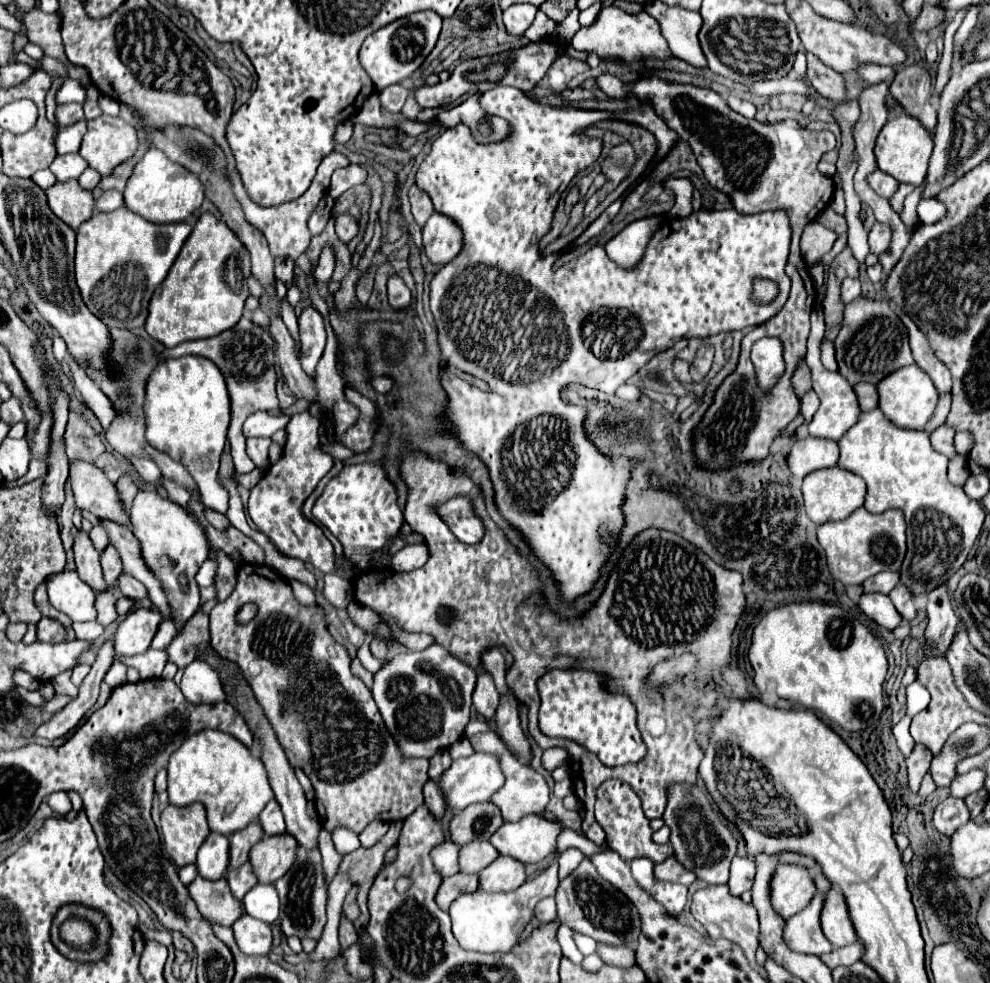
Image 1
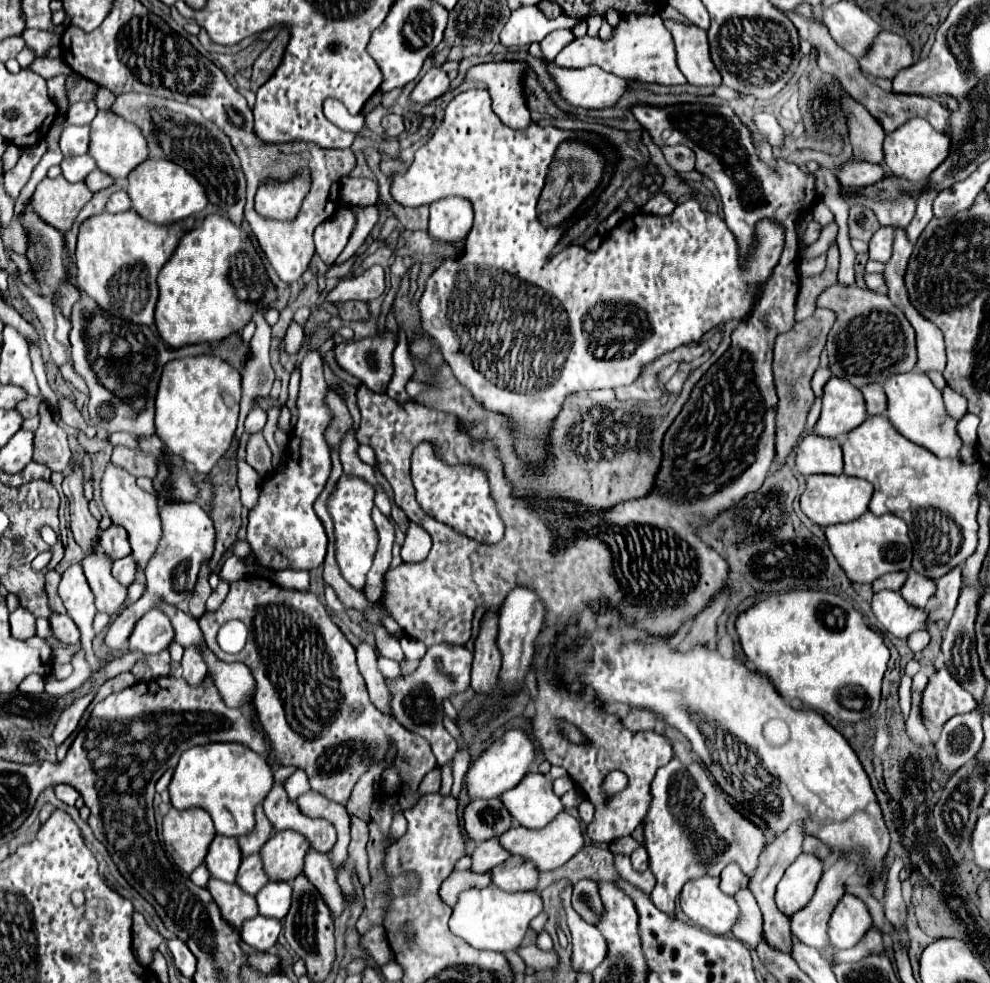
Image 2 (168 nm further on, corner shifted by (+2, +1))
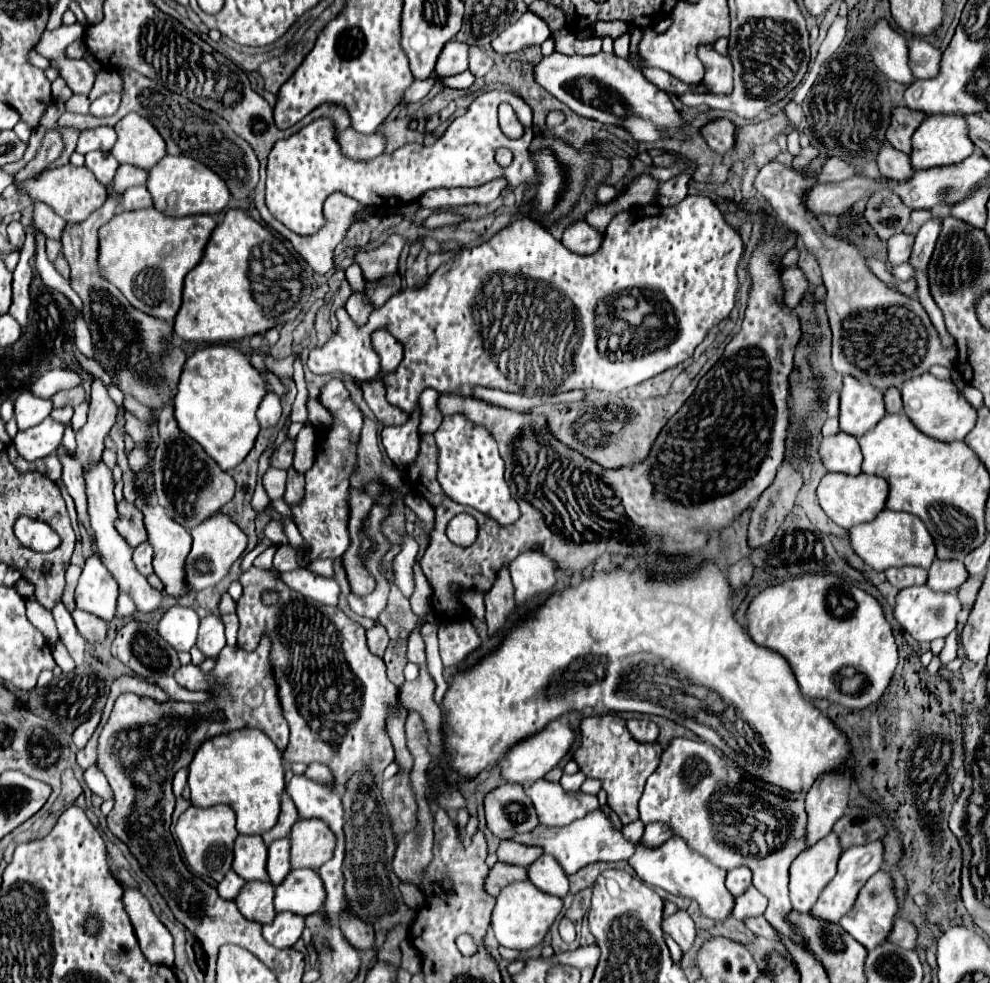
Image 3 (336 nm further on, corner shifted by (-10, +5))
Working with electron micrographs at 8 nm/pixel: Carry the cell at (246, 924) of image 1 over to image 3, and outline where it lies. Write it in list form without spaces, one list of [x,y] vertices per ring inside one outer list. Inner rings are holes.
[[[278,913],[274,923],[264,927],[264,939],[274,947],[292,947],[304,931],[304,917],[296,913]]]

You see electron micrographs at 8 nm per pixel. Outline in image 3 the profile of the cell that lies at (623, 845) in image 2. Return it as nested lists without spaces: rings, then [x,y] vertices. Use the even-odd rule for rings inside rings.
[[[602,809],[592,811],[584,819],[578,819],[574,823],[566,825],[566,827],[538,825],[534,831],[530,831],[526,835],[514,835],[514,841],[524,845],[540,845],[540,847],[544,847],[546,853],[554,855],[558,859],[558,863],[564,867],[564,871],[568,875],[574,875],[576,871],[580,871],[582,867],[586,867],[590,863],[624,861],[634,853],[634,843],[624,839],[622,831],[614,827],[610,817]]]

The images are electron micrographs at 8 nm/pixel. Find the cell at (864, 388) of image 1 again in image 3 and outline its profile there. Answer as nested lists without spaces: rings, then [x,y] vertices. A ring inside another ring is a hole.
[[[890,387],[886,393],[884,393],[884,403],[886,403],[886,411],[888,413],[900,413],[902,411],[902,397],[900,397],[900,391]]]

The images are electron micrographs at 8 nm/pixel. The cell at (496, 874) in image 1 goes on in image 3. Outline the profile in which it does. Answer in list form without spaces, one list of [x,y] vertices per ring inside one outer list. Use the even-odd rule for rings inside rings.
[[[544,853],[538,861],[534,861],[528,867],[528,877],[544,893],[550,893],[550,895],[556,895],[556,897],[566,897],[568,891],[570,891],[570,881],[568,881],[564,869],[548,853]]]

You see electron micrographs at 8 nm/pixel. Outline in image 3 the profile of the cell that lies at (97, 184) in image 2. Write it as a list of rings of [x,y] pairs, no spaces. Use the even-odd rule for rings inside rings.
[[[120,165],[118,175],[114,177],[112,187],[114,187],[118,193],[124,193],[128,187],[146,185],[146,179],[148,179],[148,171],[138,169],[138,167],[134,167],[134,165]]]

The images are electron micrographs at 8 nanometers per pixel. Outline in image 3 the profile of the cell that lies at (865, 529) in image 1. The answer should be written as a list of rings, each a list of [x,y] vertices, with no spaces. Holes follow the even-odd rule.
[[[890,509],[878,513],[874,521],[852,527],[850,541],[856,555],[860,555],[864,563],[876,571],[886,571],[888,567],[904,567],[904,565],[918,565],[922,569],[928,569],[936,557],[934,539],[928,533],[926,525],[916,515],[896,513]]]

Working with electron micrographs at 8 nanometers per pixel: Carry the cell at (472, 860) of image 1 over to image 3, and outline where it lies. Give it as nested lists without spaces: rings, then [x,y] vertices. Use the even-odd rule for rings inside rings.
[[[502,841],[498,847],[500,861],[510,865],[520,865],[520,867],[530,867],[530,863],[534,863],[542,853],[544,853],[542,847],[528,847],[516,841]]]

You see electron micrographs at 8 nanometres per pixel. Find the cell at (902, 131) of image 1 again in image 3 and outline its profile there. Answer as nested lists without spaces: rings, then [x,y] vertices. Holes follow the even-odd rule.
[[[948,115],[924,119],[912,137],[914,169],[938,167],[946,163],[960,163],[972,155],[974,143],[968,137],[964,117]]]

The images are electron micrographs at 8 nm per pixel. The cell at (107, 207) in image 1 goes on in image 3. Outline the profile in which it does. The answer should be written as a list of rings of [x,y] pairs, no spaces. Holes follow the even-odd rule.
[[[144,185],[130,187],[126,193],[122,193],[122,207],[124,209],[142,209],[142,207],[152,207],[152,195]]]

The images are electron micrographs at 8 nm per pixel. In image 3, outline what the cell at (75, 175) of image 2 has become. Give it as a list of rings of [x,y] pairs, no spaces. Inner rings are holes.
[[[90,151],[86,155],[86,167],[94,173],[94,177],[104,183],[110,185],[114,181],[116,169],[120,167],[120,163],[114,159],[112,153],[104,153],[104,151]]]

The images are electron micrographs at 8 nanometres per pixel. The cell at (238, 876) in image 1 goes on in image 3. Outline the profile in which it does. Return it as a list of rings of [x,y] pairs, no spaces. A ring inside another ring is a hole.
[[[290,839],[272,841],[268,847],[268,875],[272,885],[282,883],[282,879],[290,873]]]

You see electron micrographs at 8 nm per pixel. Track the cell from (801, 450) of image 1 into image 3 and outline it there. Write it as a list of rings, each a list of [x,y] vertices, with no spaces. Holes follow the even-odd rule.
[[[836,433],[832,437],[824,437],[820,445],[820,457],[828,471],[832,473],[848,473],[858,475],[862,473],[862,453],[858,439],[846,433]]]

